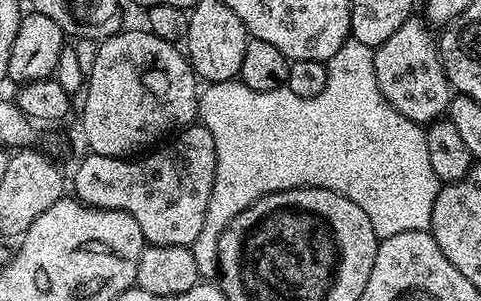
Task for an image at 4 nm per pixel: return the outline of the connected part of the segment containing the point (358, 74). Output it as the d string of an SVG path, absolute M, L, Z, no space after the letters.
M350 38L341 46L341 51L337 52L330 59L326 67L327 83L325 84L325 88L321 88L321 92L312 98L293 96L293 92L289 92L285 88L277 90L254 90L244 84L242 80L212 82L202 87L199 96L197 118L205 128L209 128L209 132L213 136L217 164L215 165L215 179L213 180L213 196L209 196L209 208L205 208L205 224L201 224L201 232L198 234L197 240L193 240L193 244L191 245L193 261L197 263L197 272L200 279L211 280L218 275L219 241L225 232L225 228L238 214L245 212L245 208L253 205L258 198L263 198L265 195L272 194L273 192L292 190L298 186L316 186L317 188L325 188L326 190L335 190L341 196L345 196L345 200L353 200L353 204L357 204L357 208L361 208L361 212L365 212L365 216L369 216L369 224L373 224L375 237L380 240L389 236L397 236L397 232L430 231L433 204L439 195L441 183L437 172L433 172L433 167L431 167L429 161L429 144L427 143L426 129L420 123L401 116L401 112L397 112L397 108L393 108L393 104L389 104L389 100L381 92L381 88L377 84L375 53L372 47Z

